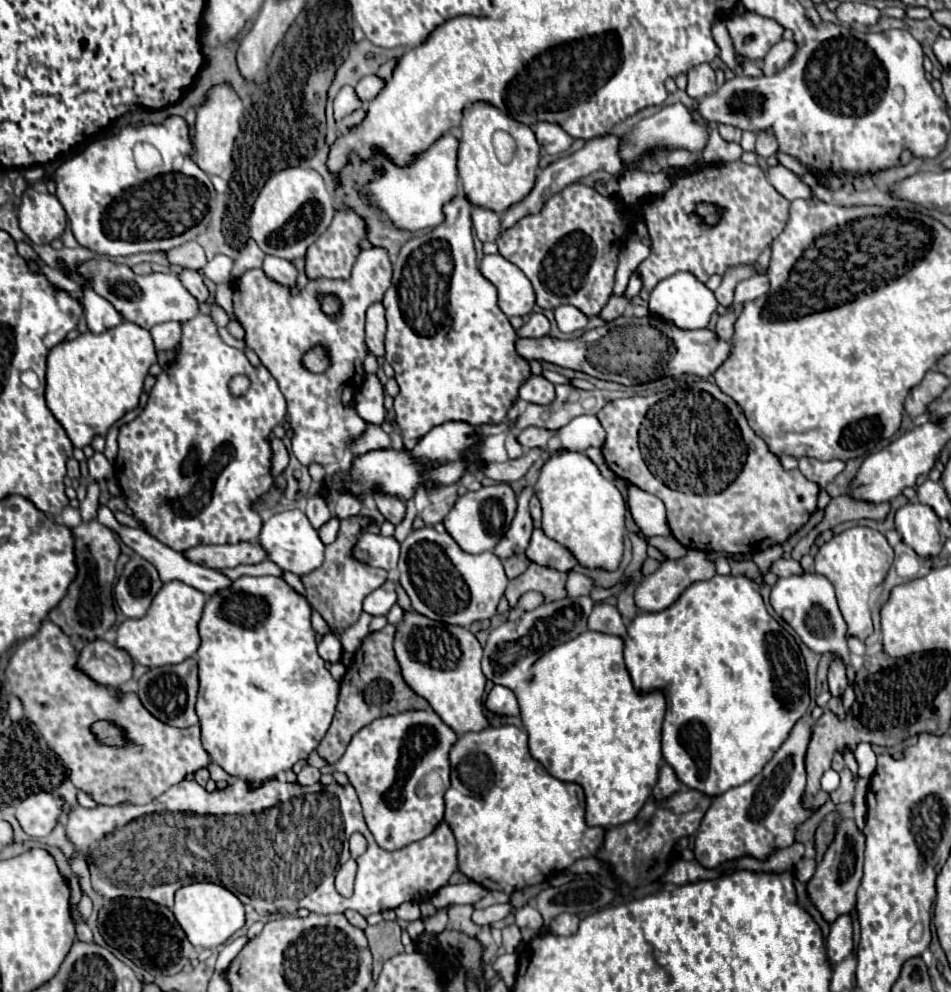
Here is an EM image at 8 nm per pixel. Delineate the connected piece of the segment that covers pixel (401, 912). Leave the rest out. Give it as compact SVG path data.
M404 902L398 908L395 908L395 914L397 914L397 918L401 920L417 920L417 918L421 918L421 914L419 914L419 905L415 902Z

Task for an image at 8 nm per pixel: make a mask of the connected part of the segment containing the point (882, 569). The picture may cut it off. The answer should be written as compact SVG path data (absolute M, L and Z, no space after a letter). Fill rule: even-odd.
M855 526L833 536L833 540L825 542L815 554L815 572L829 578L829 582L837 592L837 602L847 622L847 638L855 636L859 640L865 640L867 636L873 634L871 610L867 604L869 590L885 580L891 562L893 562L893 548L889 546L887 538L881 532L865 526Z

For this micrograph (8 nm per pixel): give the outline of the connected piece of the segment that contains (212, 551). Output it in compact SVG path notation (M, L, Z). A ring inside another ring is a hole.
M237 542L237 544L215 544L215 546L195 546L183 552L191 562L197 562L201 566L221 570L221 568L233 568L239 564L259 564L269 554L261 550L261 544L249 544L249 542Z

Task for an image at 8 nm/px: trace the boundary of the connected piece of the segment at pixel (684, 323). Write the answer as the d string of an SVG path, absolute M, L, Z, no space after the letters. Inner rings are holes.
M677 272L677 274L661 280L651 290L651 296L649 296L649 312L665 318L667 322L673 322L681 330L705 328L711 314L715 312L715 308L717 308L717 300L715 300L713 292L689 272Z

